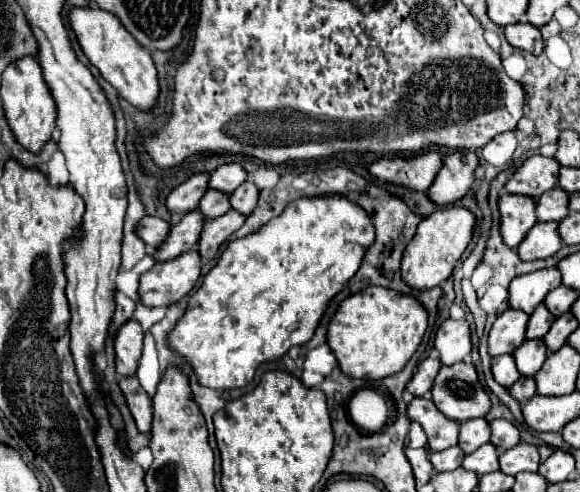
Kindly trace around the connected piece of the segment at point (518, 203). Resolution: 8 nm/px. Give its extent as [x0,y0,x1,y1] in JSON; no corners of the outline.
[498,190,536,248]

